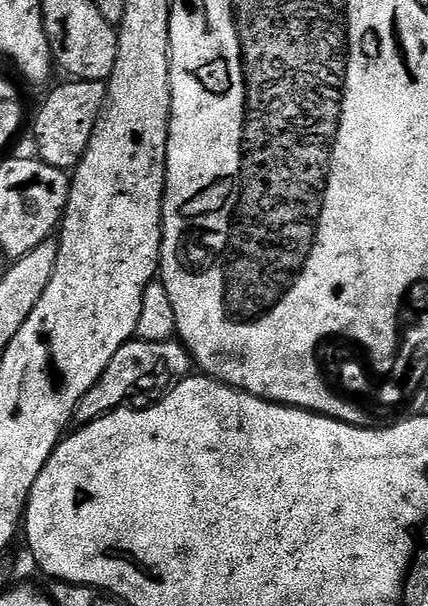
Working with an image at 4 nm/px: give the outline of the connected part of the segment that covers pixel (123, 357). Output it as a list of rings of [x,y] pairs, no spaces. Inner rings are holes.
[[[136,338],[128,340],[123,346],[119,346],[119,350],[115,350],[115,358],[111,358],[111,362],[107,362],[107,370],[99,374],[99,382],[95,382],[95,386],[91,386],[87,394],[83,394],[73,415],[74,421],[78,425],[90,424],[109,412],[118,411],[128,401],[125,399],[132,394],[133,387],[144,376],[153,376],[160,368],[165,367],[169,367],[177,378],[184,378],[194,371],[193,356],[180,340],[176,338],[163,342],[147,342]]]

